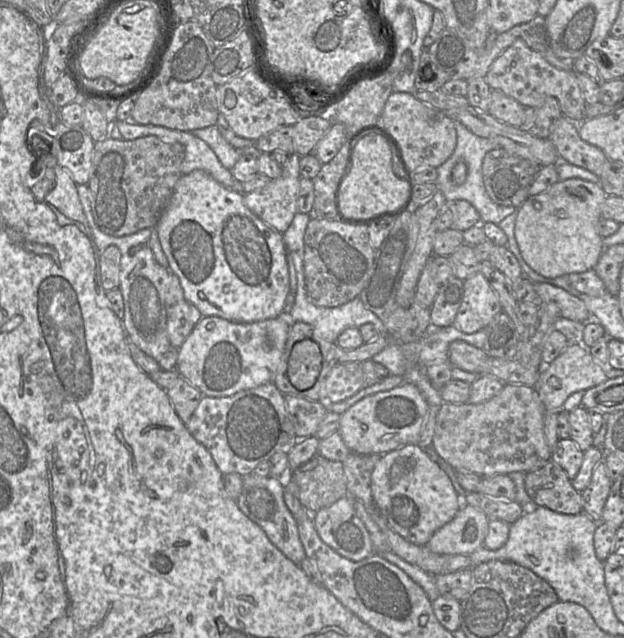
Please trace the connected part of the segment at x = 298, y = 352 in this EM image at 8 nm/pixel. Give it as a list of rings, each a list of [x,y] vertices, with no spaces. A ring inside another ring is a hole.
[[[310,339],[296,343],[289,355],[287,377],[299,390],[312,388],[322,368],[322,353],[319,346]]]

